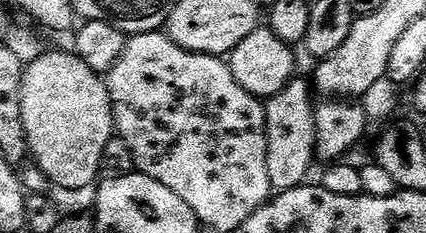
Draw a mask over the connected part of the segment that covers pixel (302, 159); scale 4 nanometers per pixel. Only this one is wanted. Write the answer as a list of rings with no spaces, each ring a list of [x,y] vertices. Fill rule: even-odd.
[[[293,77],[278,93],[264,103],[266,113],[266,169],[270,173],[273,192],[289,191],[309,182],[312,162],[318,159],[314,133],[313,88],[301,77]]]

